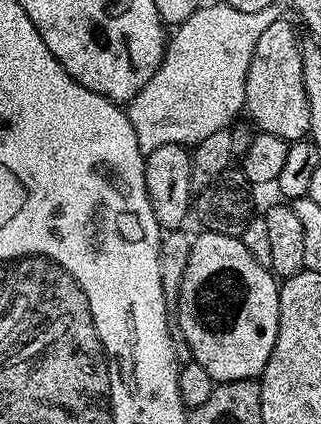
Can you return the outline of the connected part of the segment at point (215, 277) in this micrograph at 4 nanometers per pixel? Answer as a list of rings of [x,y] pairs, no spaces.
[[[203,230],[201,234],[194,239],[192,253],[188,257],[188,269],[184,269],[180,293],[176,296],[177,330],[178,327],[182,330],[182,339],[190,346],[189,358],[204,365],[204,369],[208,369],[208,373],[218,383],[257,380],[264,365],[268,365],[268,357],[276,345],[279,280],[254,260],[241,238],[208,230]]]

